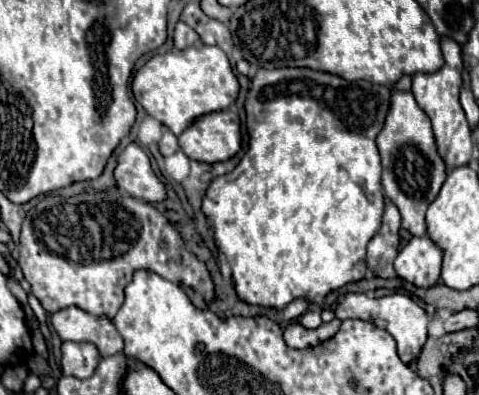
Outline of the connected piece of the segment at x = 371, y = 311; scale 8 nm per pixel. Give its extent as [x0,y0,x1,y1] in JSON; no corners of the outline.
[336,292,430,362]

